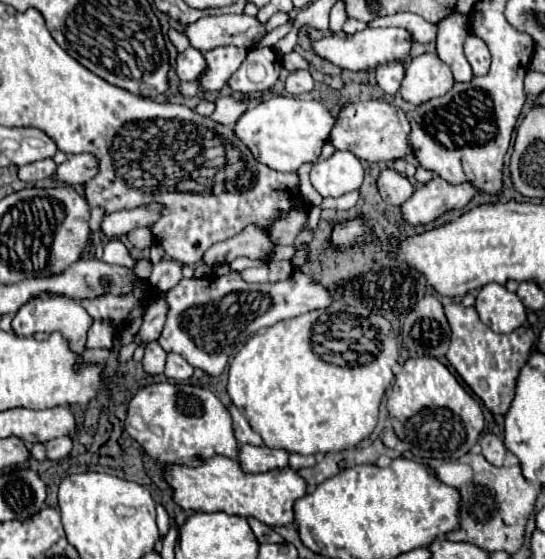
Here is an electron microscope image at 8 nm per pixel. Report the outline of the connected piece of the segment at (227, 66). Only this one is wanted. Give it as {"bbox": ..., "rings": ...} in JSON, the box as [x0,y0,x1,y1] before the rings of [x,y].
{"bbox":[197,47,247,93],"rings":[[[219,47],[213,51],[205,53],[205,63],[207,69],[201,73],[197,85],[201,91],[207,93],[219,93],[229,77],[235,73],[235,69],[239,69],[239,65],[243,63],[243,57],[247,55],[247,49],[235,49],[235,47]]]}

